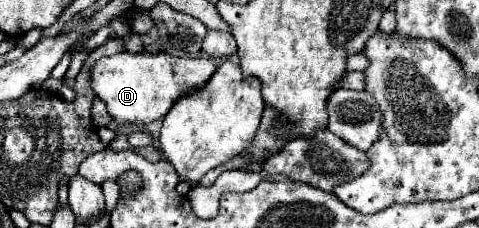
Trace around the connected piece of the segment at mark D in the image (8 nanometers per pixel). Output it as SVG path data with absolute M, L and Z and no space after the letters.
M123 51L111 57L101 57L89 71L89 83L117 123L145 125L165 117L165 113L181 95L201 87L215 69L215 59L179 59L167 53Z

